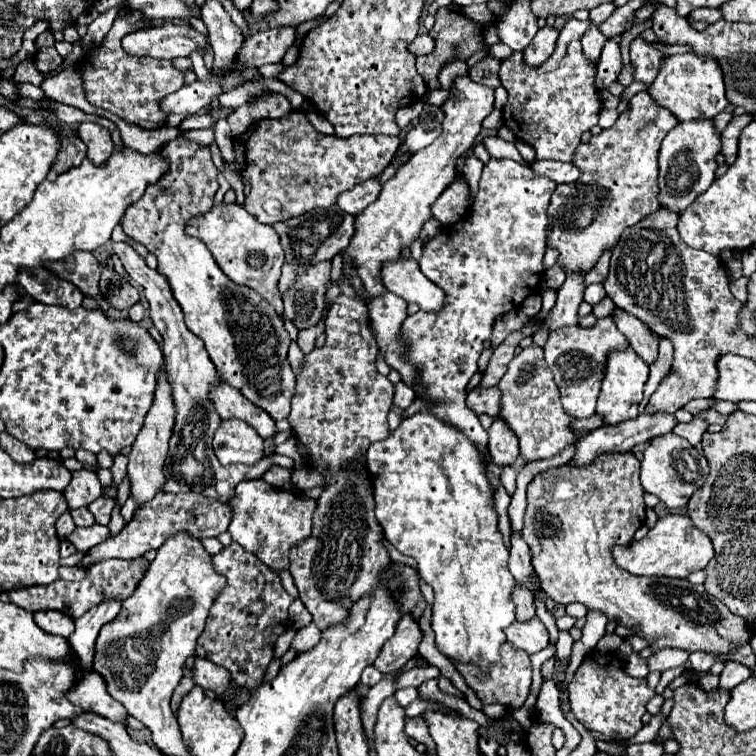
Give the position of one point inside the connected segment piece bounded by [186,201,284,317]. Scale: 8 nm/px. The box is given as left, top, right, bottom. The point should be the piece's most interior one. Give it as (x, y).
(249, 252)

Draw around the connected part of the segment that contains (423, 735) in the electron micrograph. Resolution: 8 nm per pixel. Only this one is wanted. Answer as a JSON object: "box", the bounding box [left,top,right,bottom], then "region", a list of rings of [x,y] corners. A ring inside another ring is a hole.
{"box":[406,717,436,753],"region":[[[414,717],[406,721],[406,735],[416,739],[418,743],[426,743],[428,745],[428,753],[436,753],[434,751],[434,741],[428,735],[428,725],[424,723],[422,717]]]}

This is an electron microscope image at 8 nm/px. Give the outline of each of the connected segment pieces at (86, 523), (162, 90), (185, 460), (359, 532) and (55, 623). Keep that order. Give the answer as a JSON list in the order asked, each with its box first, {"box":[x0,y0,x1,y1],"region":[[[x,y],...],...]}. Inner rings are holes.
[{"box":[70,507,96,527],"region":[[[82,507],[82,509],[70,509],[70,513],[72,513],[72,517],[74,517],[74,523],[78,525],[78,527],[90,527],[90,525],[94,525],[96,523],[96,519],[94,519],[94,515],[88,511],[88,507]]]},{"box":[80,11,184,129],"region":[[[130,11],[126,17],[116,17],[110,33],[104,39],[104,45],[96,51],[86,55],[80,61],[82,79],[84,79],[84,91],[86,99],[102,107],[106,111],[112,111],[114,115],[122,117],[128,123],[136,123],[146,129],[154,129],[164,125],[166,115],[160,111],[160,99],[168,93],[178,91],[184,85],[184,75],[172,67],[170,61],[162,59],[150,59],[150,57],[130,57],[122,51],[120,39],[140,27],[148,27],[150,19],[142,17],[138,11]]]},{"box":[112,241,294,501],"region":[[[118,241],[118,243],[112,243],[112,251],[120,257],[126,273],[140,285],[144,287],[144,295],[150,303],[150,317],[152,317],[152,323],[154,327],[160,331],[162,335],[162,351],[164,351],[164,357],[166,357],[166,375],[168,375],[168,383],[172,387],[172,395],[174,395],[174,407],[176,407],[176,421],[174,421],[174,435],[170,439],[170,455],[166,459],[166,465],[164,465],[164,475],[168,477],[164,485],[164,492],[180,493],[187,491],[198,491],[206,497],[212,497],[216,501],[228,501],[232,495],[234,495],[234,487],[244,481],[244,479],[258,479],[262,477],[268,467],[272,467],[274,463],[290,469],[294,465],[294,461],[290,457],[282,457],[282,455],[274,455],[274,457],[264,457],[258,465],[220,465],[216,467],[216,477],[214,479],[202,479],[198,475],[190,475],[190,469],[196,473],[196,461],[192,459],[190,461],[190,455],[194,449],[190,447],[202,447],[202,451],[210,451],[212,447],[212,435],[214,431],[220,427],[222,419],[220,415],[214,411],[214,405],[210,403],[210,389],[216,387],[218,383],[222,383],[222,377],[218,375],[214,363],[210,361],[210,355],[208,351],[204,349],[204,343],[202,339],[198,339],[184,323],[184,315],[182,315],[182,309],[178,305],[178,301],[172,297],[172,291],[170,291],[170,285],[166,281],[166,277],[162,277],[156,269],[150,269],[146,265],[146,261],[134,251],[132,243],[130,241]],[[218,481],[226,481],[230,485],[230,491],[220,495],[216,491],[216,483]]]},{"box":[288,295,394,631],"region":[[[340,295],[332,303],[326,317],[326,345],[306,355],[304,369],[296,377],[296,395],[292,397],[292,411],[288,415],[294,437],[308,447],[310,453],[308,467],[322,473],[328,483],[328,489],[318,497],[312,535],[290,551],[290,561],[292,561],[290,573],[300,591],[300,601],[312,613],[314,625],[320,631],[326,631],[328,627],[342,623],[350,615],[352,605],[360,597],[370,595],[378,587],[380,573],[390,563],[388,551],[380,543],[382,527],[374,517],[374,497],[370,489],[370,479],[364,475],[344,471],[350,459],[362,455],[370,443],[382,441],[390,433],[386,415],[392,407],[394,385],[388,381],[388,377],[380,375],[376,369],[376,357],[380,349],[376,343],[376,335],[368,323],[370,323],[370,315],[366,303],[344,295]]]},{"box":[34,611,74,637],"region":[[[36,611],[34,621],[40,629],[52,635],[68,637],[74,631],[74,619],[70,619],[70,615],[62,615],[62,611]]]}]

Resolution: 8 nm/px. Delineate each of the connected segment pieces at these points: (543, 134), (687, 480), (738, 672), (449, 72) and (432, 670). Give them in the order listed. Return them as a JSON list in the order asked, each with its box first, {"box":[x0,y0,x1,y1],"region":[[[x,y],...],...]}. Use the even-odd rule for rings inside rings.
[{"box":[500,19,600,161],"region":[[[570,19],[560,31],[556,51],[540,67],[528,67],[522,53],[514,53],[510,59],[502,61],[500,81],[508,91],[508,101],[502,109],[504,125],[516,139],[536,149],[536,159],[572,161],[582,133],[598,123],[600,99],[594,83],[596,69],[586,61],[580,47],[580,39],[588,27],[592,27],[592,23]]]},{"box":[640,433,708,511],"region":[[[674,433],[654,437],[650,441],[650,447],[644,451],[642,471],[640,471],[642,487],[648,493],[656,495],[672,511],[684,511],[688,507],[690,497],[702,487],[702,483],[706,481],[706,475],[708,475],[706,457],[696,447],[692,447],[686,439]]]},{"box":[720,663,752,691],"region":[[[728,663],[724,667],[724,671],[720,673],[720,689],[722,691],[732,691],[732,687],[736,687],[738,683],[742,683],[744,679],[748,679],[752,675],[752,671],[748,667],[744,667],[742,663]]]},{"box":[438,61,468,89],"region":[[[454,61],[440,72],[438,80],[440,81],[442,89],[449,89],[453,81],[458,76],[463,76],[468,73],[466,61]]]},{"box":[396,667,440,689],"region":[[[420,667],[420,669],[410,669],[410,671],[402,671],[396,675],[396,687],[402,689],[402,687],[418,687],[422,685],[424,681],[428,679],[434,679],[438,677],[440,671],[438,667]]]}]

